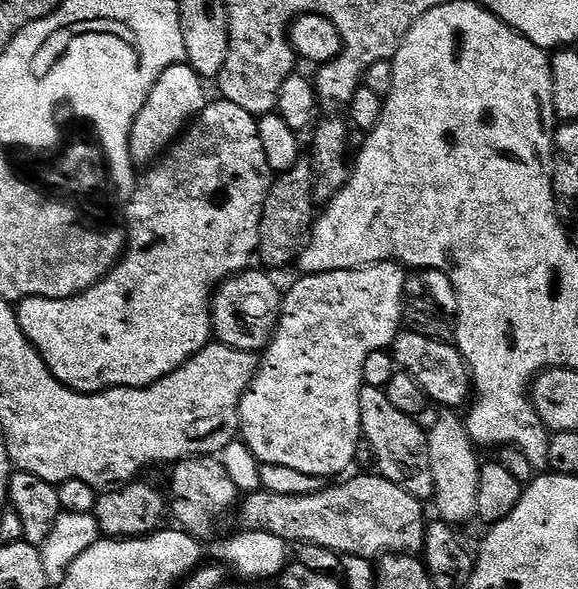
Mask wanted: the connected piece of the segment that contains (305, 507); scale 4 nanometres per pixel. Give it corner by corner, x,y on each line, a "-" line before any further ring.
380,473
373,475
357,475
354,479
346,478
334,485
326,485
319,493
307,493
299,497
287,497
286,494
271,493
264,489
250,491
240,500
239,512
244,526
251,531
271,533
271,537
279,537
286,545
322,546
340,557
354,555
360,559
376,561
382,555
420,556
425,550
426,504
422,500
411,497
407,489
399,489
391,481
387,481

